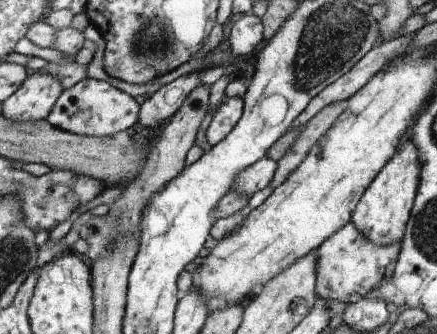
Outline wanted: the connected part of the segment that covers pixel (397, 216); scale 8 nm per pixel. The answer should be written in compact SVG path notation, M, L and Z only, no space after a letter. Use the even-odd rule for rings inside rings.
M407 140L401 145L397 154L389 161L383 171L377 175L372 186L365 192L353 214L353 224L373 241L373 244L389 246L401 244L405 238L409 219L413 216L413 208L421 182L421 157L418 146Z

